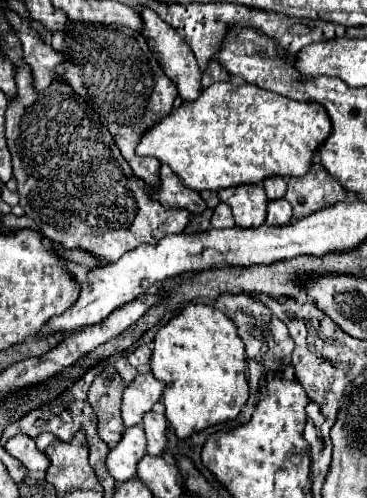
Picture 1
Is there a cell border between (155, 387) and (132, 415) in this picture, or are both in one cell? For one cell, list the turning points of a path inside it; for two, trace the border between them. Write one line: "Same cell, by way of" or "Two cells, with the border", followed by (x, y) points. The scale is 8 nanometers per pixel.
Same cell, by way of (129, 410)

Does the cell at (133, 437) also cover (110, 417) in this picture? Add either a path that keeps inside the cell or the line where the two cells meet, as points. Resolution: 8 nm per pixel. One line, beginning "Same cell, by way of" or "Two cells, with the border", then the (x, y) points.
Two cells, with the border (110, 448), (117, 446), (118, 442), (122, 441), (122, 436), (124, 435), (125, 428)

